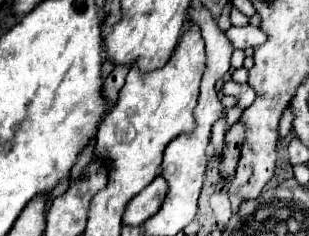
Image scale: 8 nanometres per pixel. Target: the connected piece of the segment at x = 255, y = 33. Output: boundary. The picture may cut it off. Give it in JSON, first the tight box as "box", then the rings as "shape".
{"box":[226,26,266,50],"shape":[[[232,26],[228,32],[226,32],[226,36],[228,36],[228,40],[232,42],[232,46],[234,48],[240,48],[240,50],[246,50],[248,46],[260,46],[264,40],[266,40],[266,34],[260,30],[260,28],[256,28],[256,26],[244,26],[244,28],[236,28],[236,26]]]}

